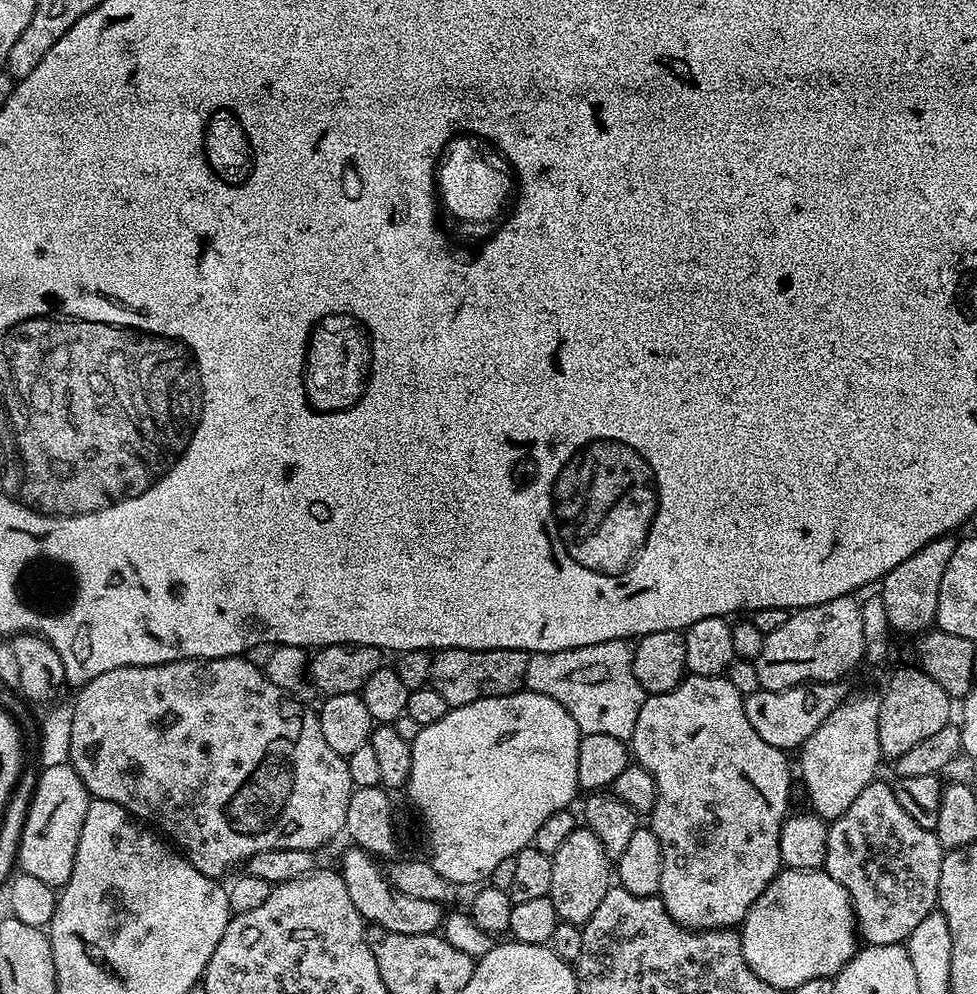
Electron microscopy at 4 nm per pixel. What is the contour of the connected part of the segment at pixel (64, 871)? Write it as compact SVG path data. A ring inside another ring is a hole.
M71 764L43 769L37 775L36 789L32 792L28 815L24 818L24 829L20 832L19 871L39 878L51 888L63 888L74 870L74 854L78 850L78 838L82 834L82 822L86 822L89 803L86 786Z

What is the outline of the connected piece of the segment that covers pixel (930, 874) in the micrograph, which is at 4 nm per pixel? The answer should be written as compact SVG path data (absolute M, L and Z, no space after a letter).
M880 778L873 780L870 786L866 786L866 790L862 790L862 794L858 794L858 798L854 798L854 803L850 805L850 810L846 810L846 814L842 814L838 819L828 824L826 862L823 866L823 871L828 872L830 878L834 878L834 882L838 882L848 891L848 897L852 899L852 911L856 914L856 926L865 945L904 944L908 939L908 935L914 930L914 926L918 926L918 922L922 922L922 918L926 918L934 911L938 904L936 898L938 878L942 874L942 858L946 851L938 842L933 829L918 826L918 822L914 822L914 818L910 818L910 814L906 814L906 810L902 810L902 806L898 806L898 798L894 798L891 783L885 782L883 784L882 780Z

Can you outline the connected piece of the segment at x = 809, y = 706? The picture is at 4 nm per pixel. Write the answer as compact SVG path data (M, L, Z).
M840 682L831 684L795 684L792 688L777 692L759 691L744 697L746 718L750 718L750 726L758 733L758 738L775 748L785 750L799 749L800 745L826 722L826 718L840 704L845 703L845 685Z

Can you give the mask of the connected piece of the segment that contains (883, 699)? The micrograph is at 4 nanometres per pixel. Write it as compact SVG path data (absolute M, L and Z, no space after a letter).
M919 667L900 668L888 680L884 692L879 693L880 705L878 706L878 746L881 757L889 761L896 761L906 750L918 746L918 742L923 742L930 738L930 734L935 734L942 730L954 716L954 700L948 696L934 678L930 678Z

